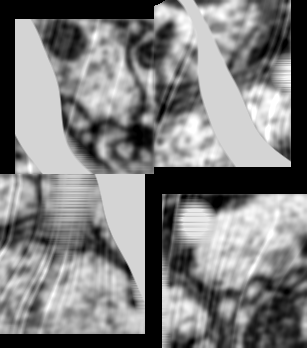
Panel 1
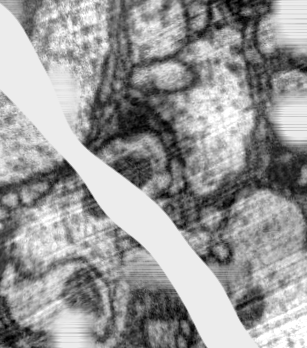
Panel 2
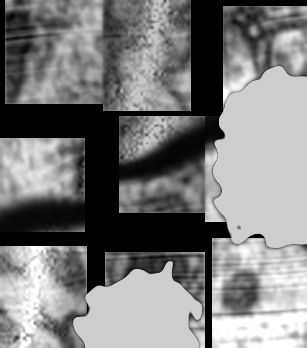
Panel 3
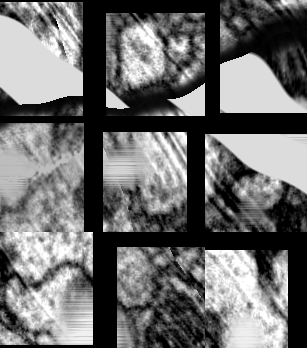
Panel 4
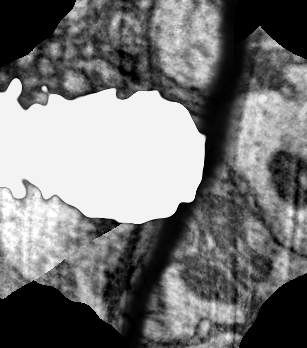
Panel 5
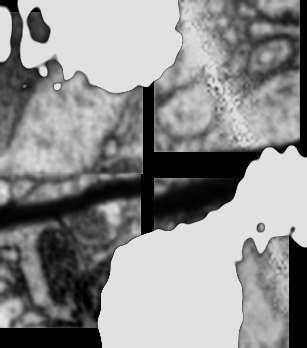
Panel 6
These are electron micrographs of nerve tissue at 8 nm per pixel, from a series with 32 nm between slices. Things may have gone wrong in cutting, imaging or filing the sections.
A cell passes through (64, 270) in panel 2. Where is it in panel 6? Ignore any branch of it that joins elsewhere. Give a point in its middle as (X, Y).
(51, 260)

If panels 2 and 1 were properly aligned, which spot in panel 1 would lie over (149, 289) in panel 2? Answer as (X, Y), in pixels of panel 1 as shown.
(271, 341)

